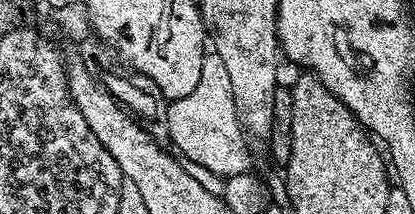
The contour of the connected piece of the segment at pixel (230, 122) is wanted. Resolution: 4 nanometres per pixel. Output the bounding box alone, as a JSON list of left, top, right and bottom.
[169,54,252,179]

